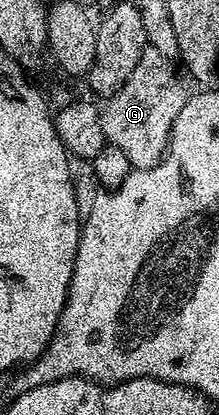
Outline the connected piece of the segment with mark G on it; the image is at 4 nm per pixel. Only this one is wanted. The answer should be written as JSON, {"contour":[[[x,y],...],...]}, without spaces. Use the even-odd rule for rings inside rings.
{"contour":[[[150,45],[141,53],[137,69],[129,73],[125,85],[101,107],[101,125],[108,143],[117,145],[131,162],[132,168],[152,167],[167,152],[173,121],[185,105],[188,92],[175,72],[176,64],[165,53]]]}

